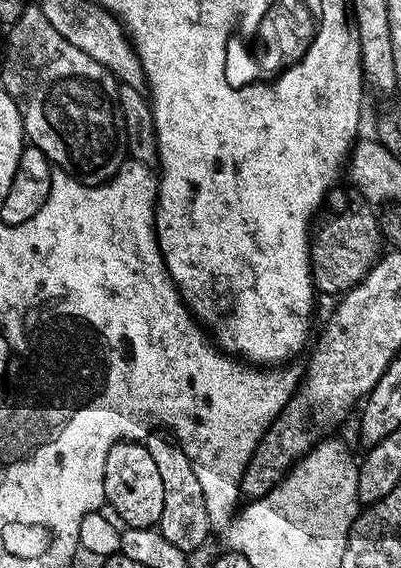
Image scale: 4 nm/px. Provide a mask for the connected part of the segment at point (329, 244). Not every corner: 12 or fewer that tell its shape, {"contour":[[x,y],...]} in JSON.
{"contour":[[346,209],[313,230],[319,294],[366,278],[384,236],[377,216]]}

